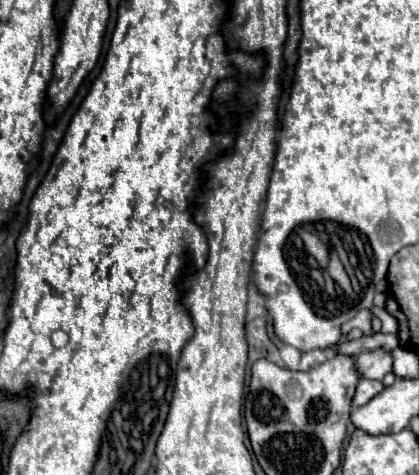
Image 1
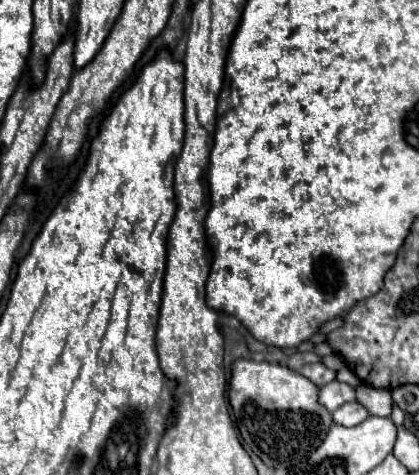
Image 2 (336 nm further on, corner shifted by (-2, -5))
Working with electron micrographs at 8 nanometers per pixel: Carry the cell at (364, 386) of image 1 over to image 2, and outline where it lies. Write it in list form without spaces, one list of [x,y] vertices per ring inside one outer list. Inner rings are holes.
[[[351,401],[341,405],[335,413],[333,413],[333,421],[345,427],[353,427],[359,425],[361,421],[365,421],[369,417],[369,411],[359,403],[359,401]]]

